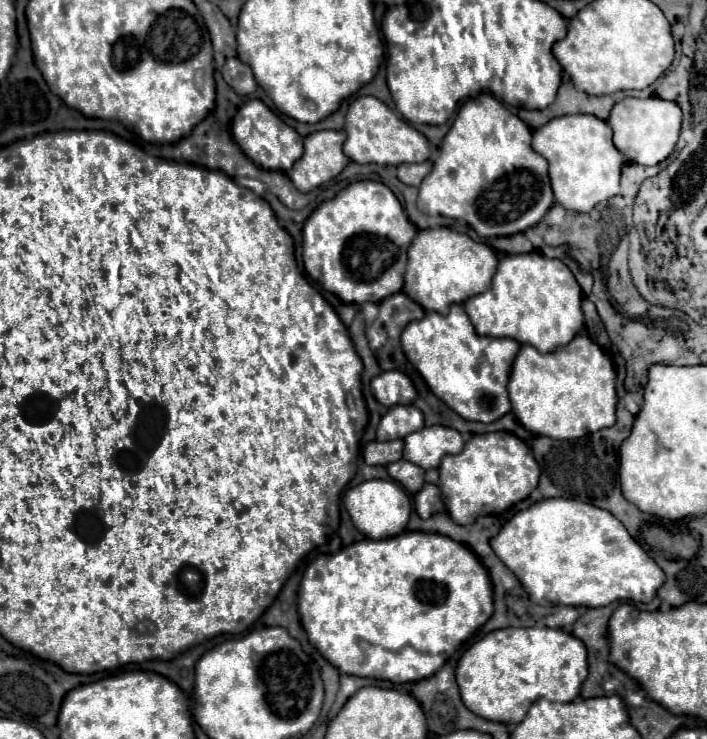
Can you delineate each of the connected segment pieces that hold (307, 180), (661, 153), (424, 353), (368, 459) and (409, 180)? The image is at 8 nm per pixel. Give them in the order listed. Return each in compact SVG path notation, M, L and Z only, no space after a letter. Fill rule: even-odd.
M317 131L305 139L305 153L293 165L289 177L299 191L311 191L337 177L349 159L341 147L345 131Z
M625 97L613 105L607 123L613 129L613 143L623 153L625 161L639 165L657 165L665 161L675 149L681 129L681 115L683 113L681 107L677 107L677 103L665 101L661 97Z
M463 303L452 305L449 315L439 315L435 311L429 311L429 313L425 313L423 319L409 323L403 329L403 335L401 335L401 347L403 347L403 353L407 355L409 363L427 381L429 389L447 407L451 407L455 413L459 413L463 419L481 421L481 423L493 423L499 417L503 417L507 411L511 411L507 383L509 383L511 363L513 363L513 359L515 359L515 355L517 355L521 345L515 339L509 339L509 337L489 339L489 337L477 335L473 331L473 325L469 323L469 317L465 315Z
M395 439L395 441L371 441L365 451L365 463L367 465L389 465L397 459L401 459L401 451L403 451L403 441Z
M425 161L425 163L403 163L403 165L397 167L397 177L405 185L419 187L421 179L425 179L425 175L429 173L429 167L433 167L431 161Z

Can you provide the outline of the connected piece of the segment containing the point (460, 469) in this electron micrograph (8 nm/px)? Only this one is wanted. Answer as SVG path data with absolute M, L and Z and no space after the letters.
M507 431L473 435L461 453L447 455L439 465L439 489L455 523L469 525L481 515L497 515L523 501L539 481L539 465L519 437Z

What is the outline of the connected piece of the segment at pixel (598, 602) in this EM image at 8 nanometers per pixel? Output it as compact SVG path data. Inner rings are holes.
M553 497L533 503L501 527L501 531L491 539L491 547L497 557L517 575L523 589L529 593L529 599L533 599L537 605L603 607L619 599L649 603L661 583L665 583L665 573L661 567L627 533L623 523L613 513L577 499Z

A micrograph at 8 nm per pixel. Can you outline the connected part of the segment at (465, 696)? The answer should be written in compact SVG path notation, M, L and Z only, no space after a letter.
M507 627L491 631L473 643L457 663L457 685L465 707L483 719L499 723L519 723L531 703L539 699L552 703L577 699L585 677L587 651L581 639L563 629L549 627Z

